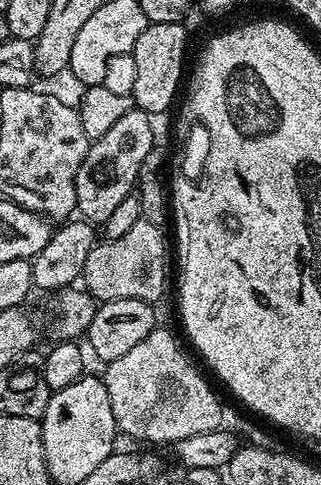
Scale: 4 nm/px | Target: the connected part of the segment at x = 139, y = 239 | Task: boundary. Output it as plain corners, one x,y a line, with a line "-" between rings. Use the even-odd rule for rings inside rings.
141,218
129,233
116,239
103,239
96,242
95,248
85,261
81,276
82,286
97,301
121,301
122,299
144,299
154,304
167,287
167,266
173,259
167,256
167,239
163,227
158,227

